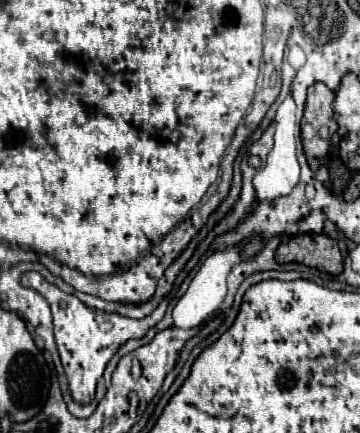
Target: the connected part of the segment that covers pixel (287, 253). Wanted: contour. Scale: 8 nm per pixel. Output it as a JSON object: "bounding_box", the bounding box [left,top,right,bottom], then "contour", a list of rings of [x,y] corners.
{"bounding_box":[275,234,343,274],"contour":[[[299,234],[291,240],[283,242],[277,248],[275,260],[283,262],[299,262],[321,272],[341,274],[343,272],[343,256],[335,240],[325,234]]]}

